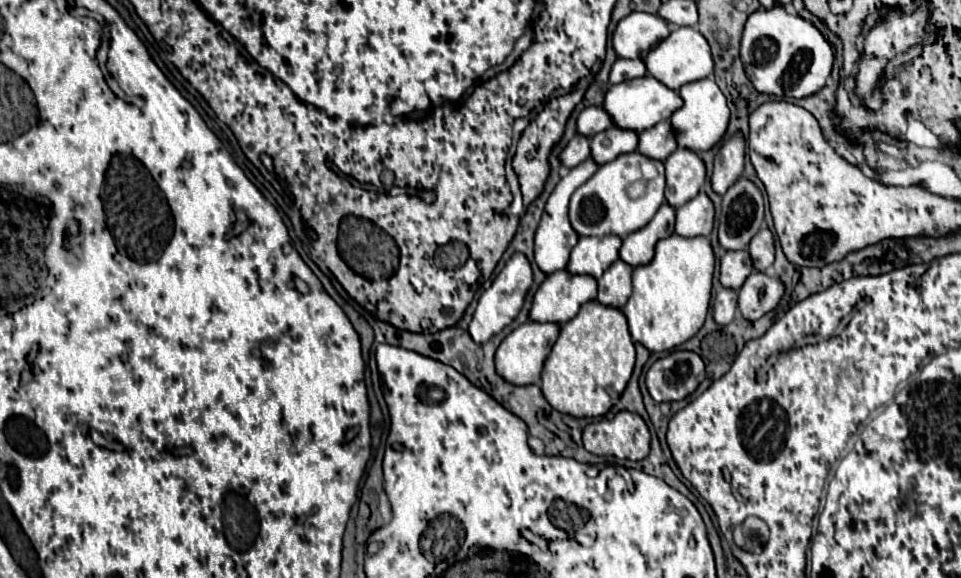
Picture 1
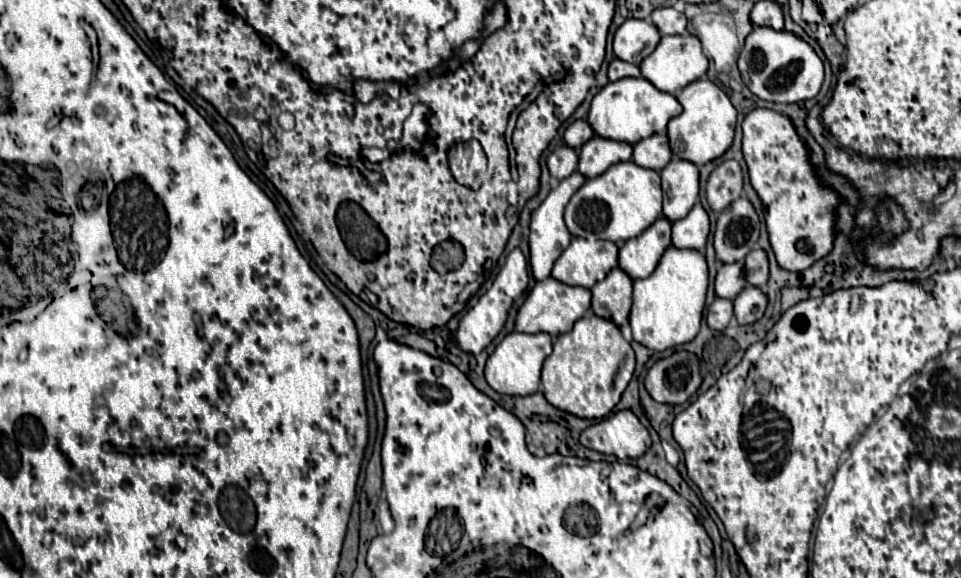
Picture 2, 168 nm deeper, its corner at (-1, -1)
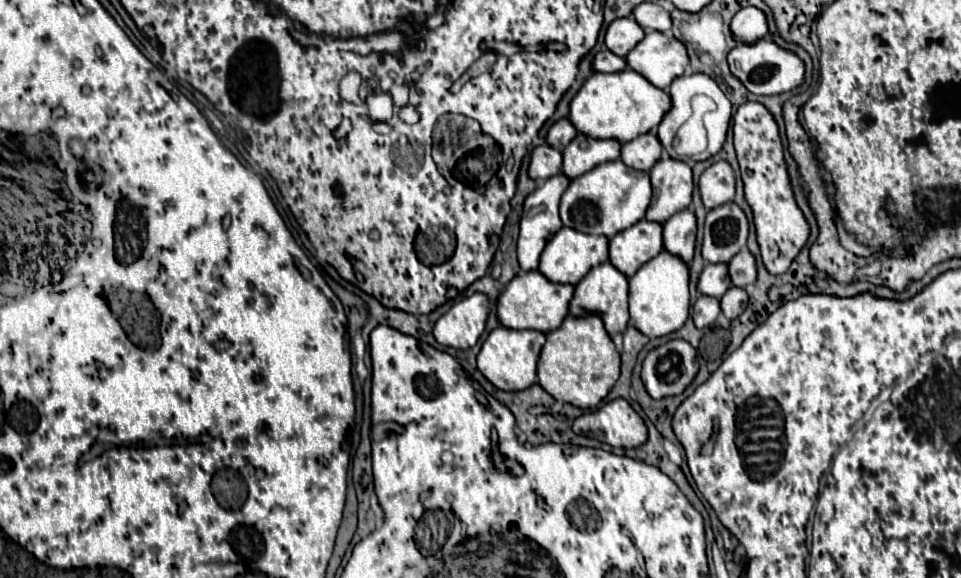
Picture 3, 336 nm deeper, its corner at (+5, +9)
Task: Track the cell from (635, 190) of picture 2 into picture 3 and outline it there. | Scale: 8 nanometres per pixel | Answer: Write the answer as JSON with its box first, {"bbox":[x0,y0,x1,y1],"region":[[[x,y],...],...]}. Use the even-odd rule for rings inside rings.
{"bbox":[559,159,651,237],"region":[[[621,159],[607,161],[593,167],[589,173],[573,179],[561,197],[559,213],[565,227],[581,233],[615,237],[619,231],[631,227],[645,217],[645,209],[651,201],[651,179],[647,171],[627,167]]]}

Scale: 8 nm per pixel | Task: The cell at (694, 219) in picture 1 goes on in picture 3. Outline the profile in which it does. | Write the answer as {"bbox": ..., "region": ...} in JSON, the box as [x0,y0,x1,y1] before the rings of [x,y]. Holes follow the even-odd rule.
{"bbox":[663,207,697,263],"region":[[[687,207],[681,213],[675,213],[673,217],[669,217],[669,221],[663,223],[663,227],[665,225],[667,225],[667,233],[663,231],[663,245],[665,245],[665,249],[669,253],[673,253],[673,255],[679,255],[687,263],[691,263],[693,261],[693,249],[695,249],[695,233],[697,233],[697,217],[695,217],[695,211],[691,207]]]}

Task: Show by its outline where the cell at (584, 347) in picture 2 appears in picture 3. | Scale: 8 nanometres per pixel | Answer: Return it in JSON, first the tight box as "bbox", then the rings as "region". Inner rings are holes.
{"bbox":[537,315,621,409],"region":[[[567,315],[559,329],[547,333],[547,343],[543,345],[537,363],[537,377],[539,385],[553,399],[565,401],[579,409],[593,409],[607,397],[607,393],[619,379],[619,369],[621,355],[601,317]]]}

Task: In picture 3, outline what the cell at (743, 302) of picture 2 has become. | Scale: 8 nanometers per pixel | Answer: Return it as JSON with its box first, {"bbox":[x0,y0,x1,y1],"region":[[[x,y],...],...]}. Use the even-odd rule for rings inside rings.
{"bbox":[721,287,749,319],"region":[[[731,287],[723,297],[721,297],[721,311],[725,313],[727,319],[739,317],[749,303],[749,295],[741,287]]]}

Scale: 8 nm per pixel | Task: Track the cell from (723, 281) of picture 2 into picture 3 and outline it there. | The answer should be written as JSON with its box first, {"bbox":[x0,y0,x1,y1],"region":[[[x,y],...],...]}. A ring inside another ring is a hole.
{"bbox":[699,265,731,299],"region":[[[705,265],[701,277],[699,277],[699,291],[703,295],[709,297],[717,297],[721,299],[725,295],[725,291],[731,287],[731,279],[729,279],[729,265]]]}

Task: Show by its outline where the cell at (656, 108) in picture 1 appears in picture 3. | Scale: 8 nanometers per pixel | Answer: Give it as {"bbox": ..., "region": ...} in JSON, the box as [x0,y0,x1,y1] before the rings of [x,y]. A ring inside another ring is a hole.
{"bbox":[569,69,671,143],"region":[[[623,69],[619,73],[593,73],[573,97],[569,119],[587,137],[627,143],[637,135],[653,131],[669,109],[671,97],[663,89],[651,85],[633,69]]]}

